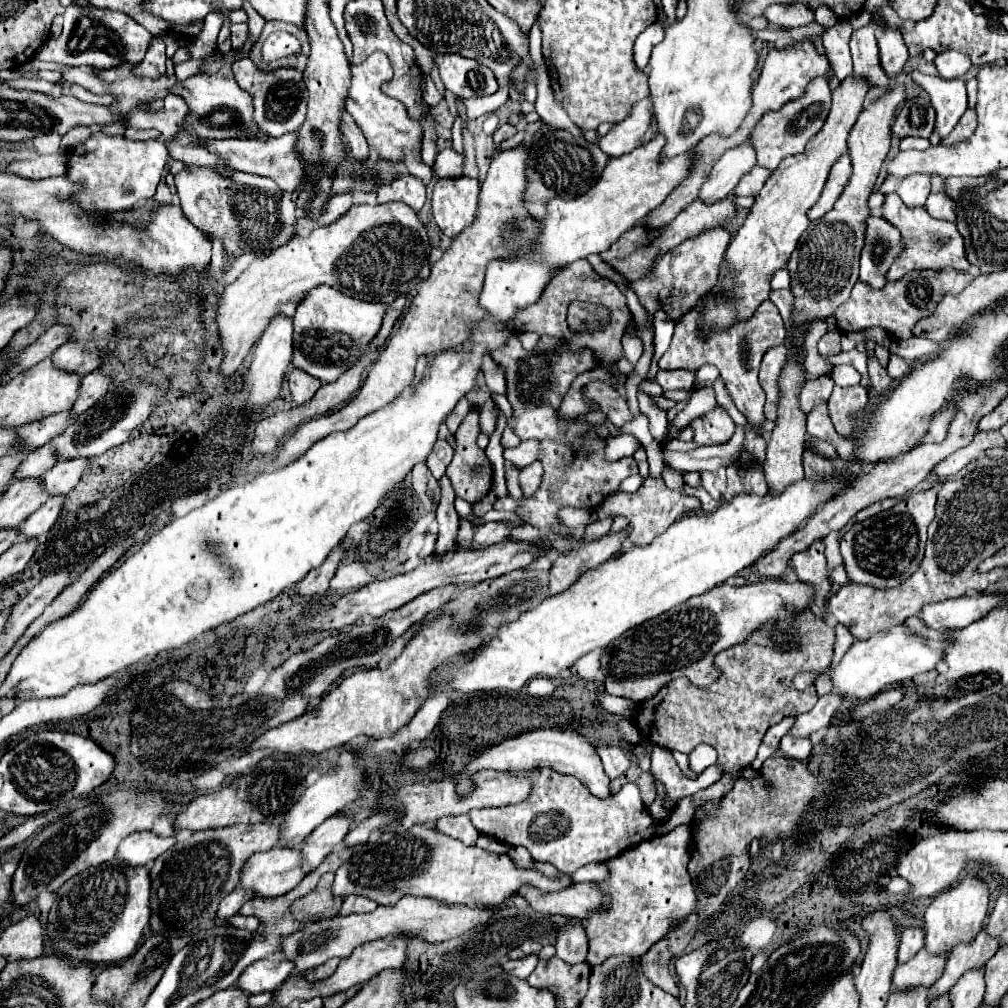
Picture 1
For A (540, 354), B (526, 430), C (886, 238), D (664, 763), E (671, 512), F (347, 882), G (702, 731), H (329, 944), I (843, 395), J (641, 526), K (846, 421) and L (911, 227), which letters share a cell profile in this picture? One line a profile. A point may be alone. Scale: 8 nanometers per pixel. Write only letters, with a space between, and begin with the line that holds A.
A B
C
D
E J
F
G
H
I K
L

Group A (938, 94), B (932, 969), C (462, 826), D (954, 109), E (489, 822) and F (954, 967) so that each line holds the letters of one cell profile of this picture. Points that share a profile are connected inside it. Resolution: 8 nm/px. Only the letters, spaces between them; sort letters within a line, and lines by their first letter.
A D
B
C
E
F

